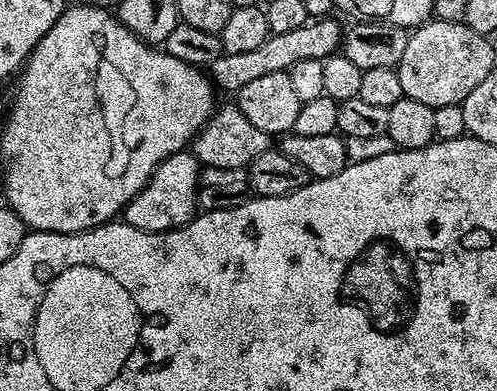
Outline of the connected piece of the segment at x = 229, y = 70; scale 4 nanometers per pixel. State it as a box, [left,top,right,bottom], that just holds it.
[210,17,344,92]

